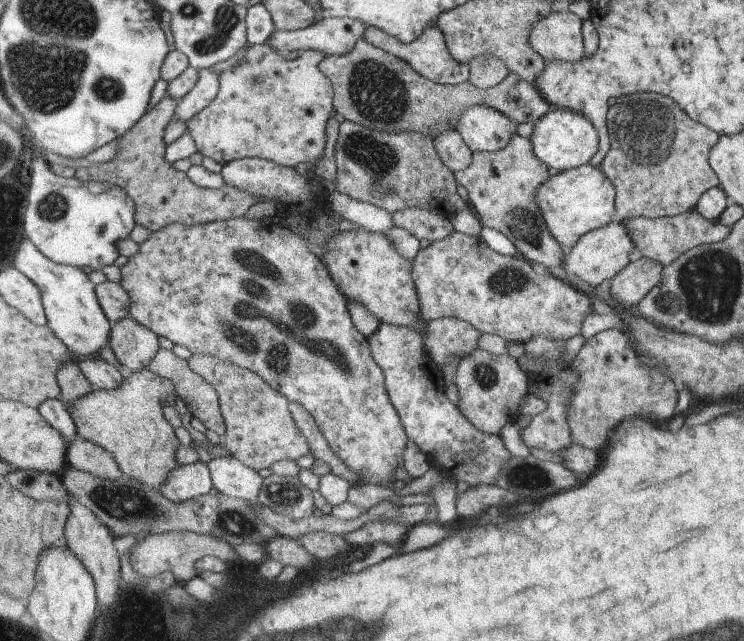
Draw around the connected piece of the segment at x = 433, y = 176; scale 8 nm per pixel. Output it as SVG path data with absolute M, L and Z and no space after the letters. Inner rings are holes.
M346 119L339 126L335 152L337 173L334 184L335 190L341 194L358 201L373 203L392 214L407 209L427 209L451 218L459 210L472 210L459 196L456 173L442 161L434 140L419 131L413 129L398 132L382 131Z

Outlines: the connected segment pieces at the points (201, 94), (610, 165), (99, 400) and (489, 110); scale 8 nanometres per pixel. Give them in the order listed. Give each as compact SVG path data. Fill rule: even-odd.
M213 68L199 70L197 86L182 101L178 102L175 120L181 119L185 124L192 116L200 113L217 96L220 89L220 76Z
M643 93L618 97L616 103L608 110L608 126L612 147L601 169L618 190L617 219L656 219L693 211L695 201L701 194L711 187L718 186L718 178L708 163L708 152L717 142L719 135L703 124L691 120L675 100L661 94Z
M151 368L134 373L115 390L100 390L77 399L71 414L81 438L105 447L115 458L125 476L141 480L153 488L161 488L183 459L179 457L181 442L175 428L163 416L163 406L180 398L176 384Z
M473 105L462 114L456 130L475 153L495 153L514 140L520 124L495 107Z

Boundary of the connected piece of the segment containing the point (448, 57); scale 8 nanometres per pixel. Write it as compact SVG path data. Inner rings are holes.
M437 23L431 24L425 33L410 43L399 42L397 38L389 36L380 28L369 26L365 30L364 38L373 46L406 60L416 71L419 71L419 74L437 84L455 86L470 80L470 65L455 60L446 43L445 33Z

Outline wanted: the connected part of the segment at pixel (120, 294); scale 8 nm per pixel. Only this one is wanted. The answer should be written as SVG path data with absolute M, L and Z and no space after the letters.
M105 281L97 284L96 290L104 313L113 325L131 316L132 302L121 283Z

